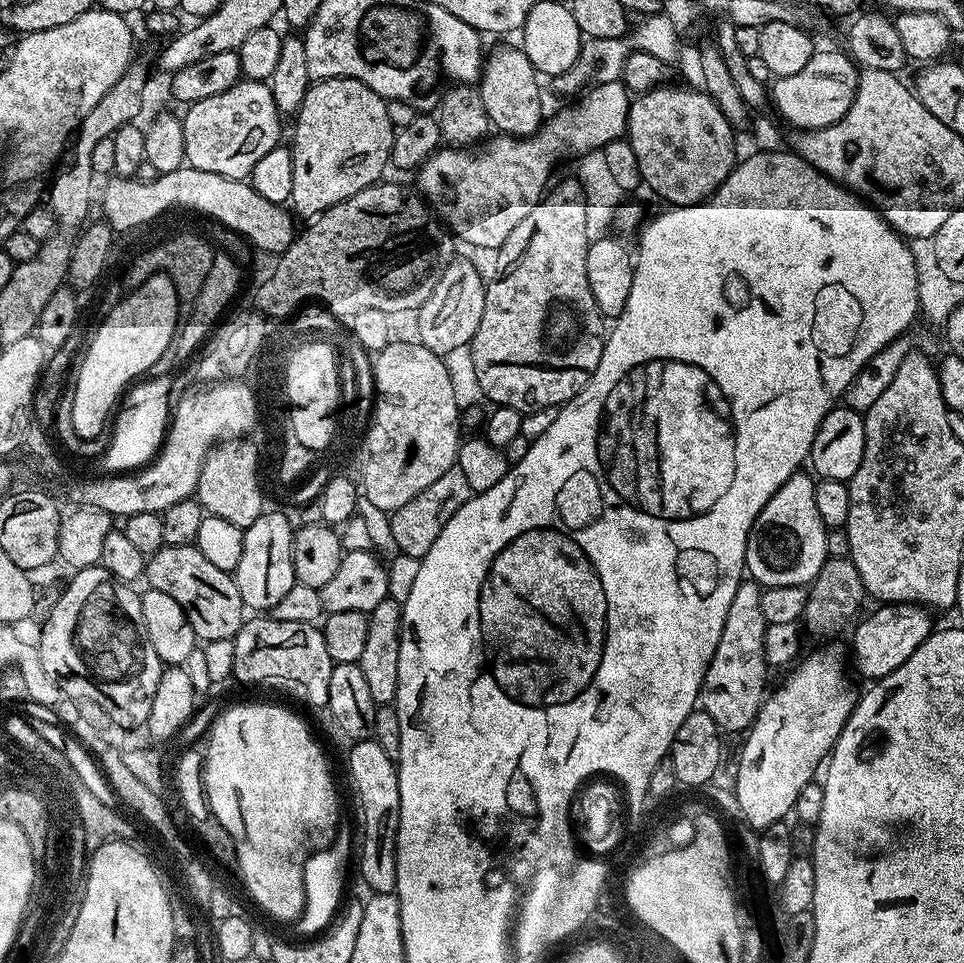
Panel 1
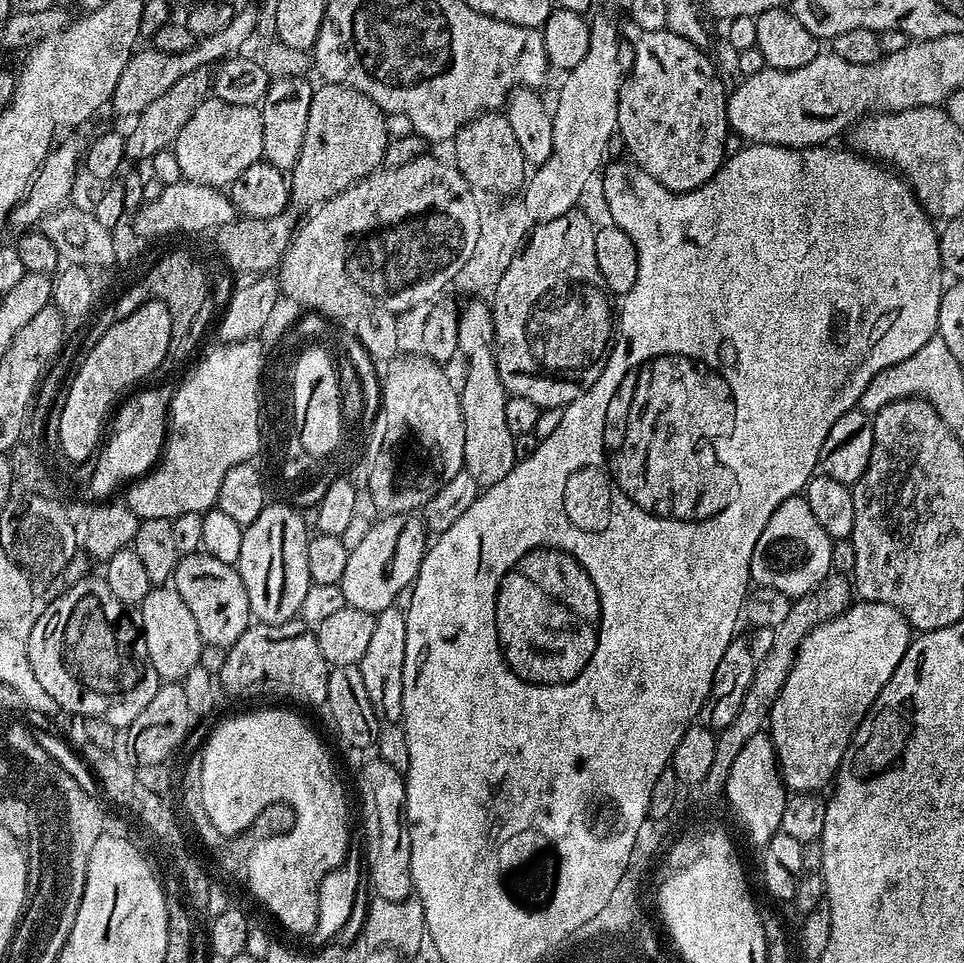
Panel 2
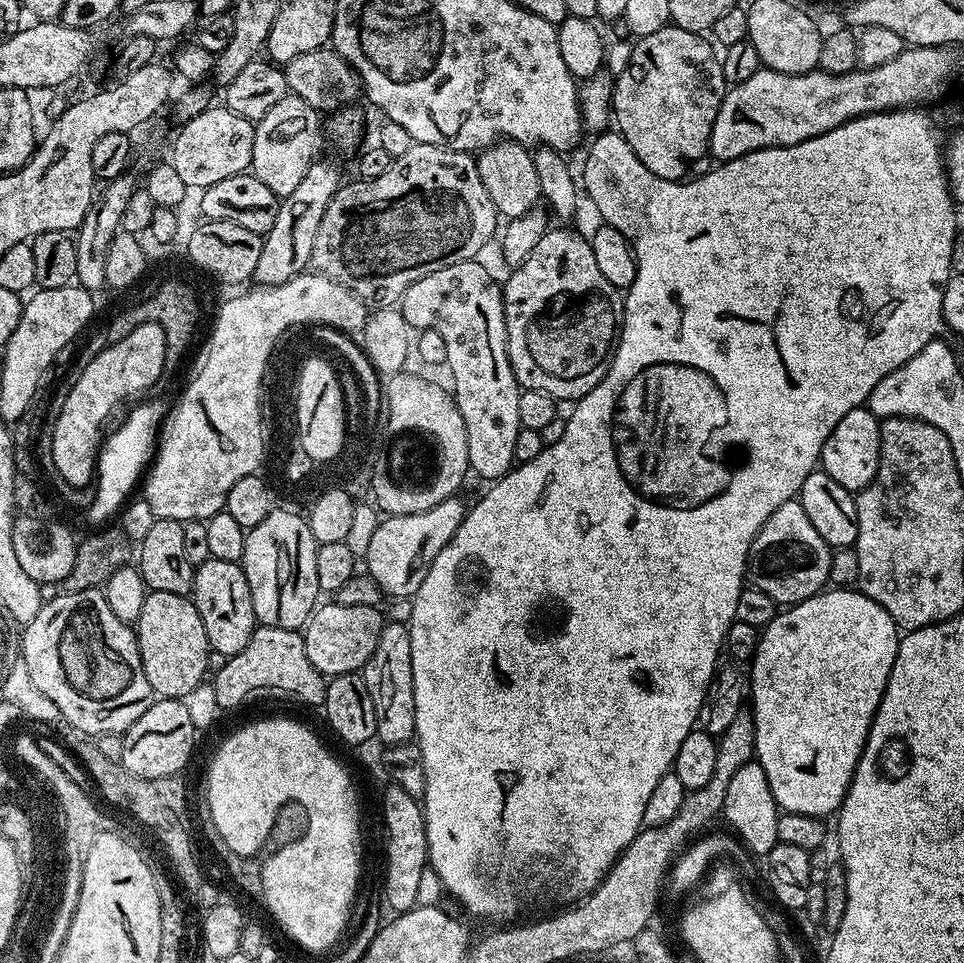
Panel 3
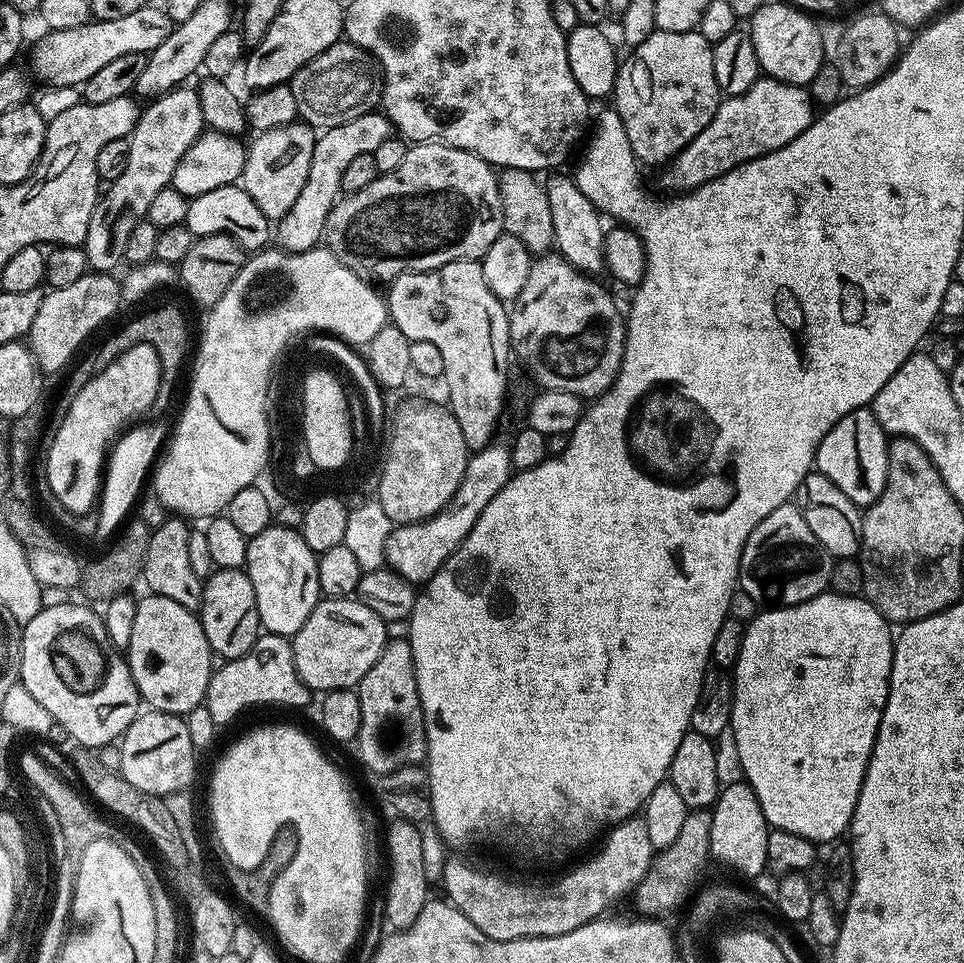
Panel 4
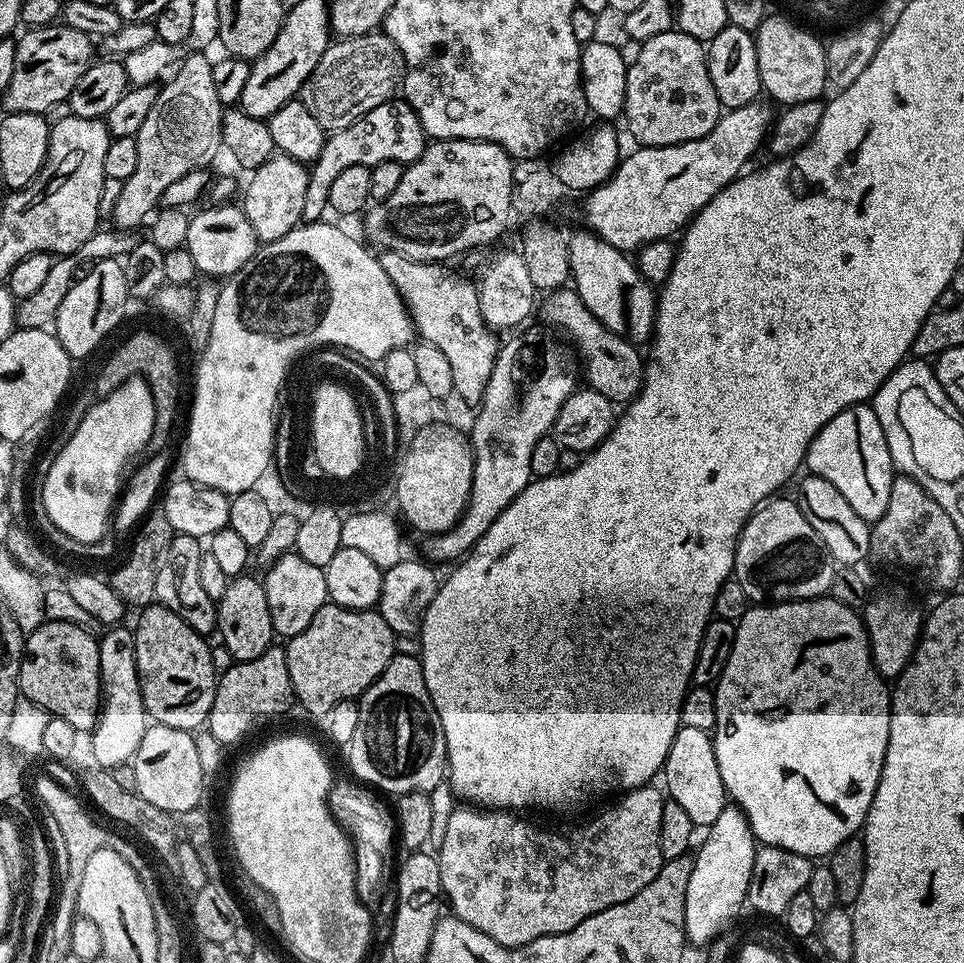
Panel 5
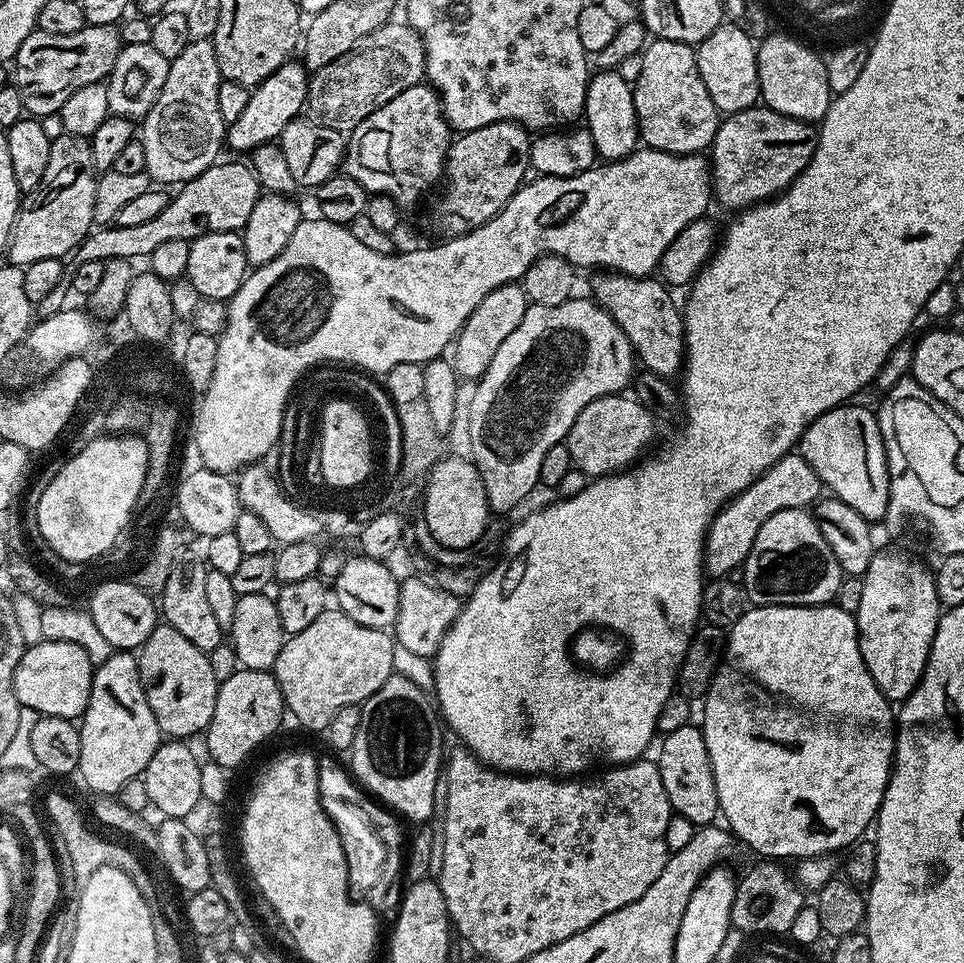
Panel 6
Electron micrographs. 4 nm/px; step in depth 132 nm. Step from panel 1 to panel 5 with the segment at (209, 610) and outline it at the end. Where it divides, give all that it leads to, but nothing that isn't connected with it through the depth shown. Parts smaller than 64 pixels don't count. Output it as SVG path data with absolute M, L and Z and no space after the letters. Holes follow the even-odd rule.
M249 574L230 576L212 601L214 618L211 631L216 632L215 643L227 649L233 660L253 660L273 647L274 633L270 622L270 606L266 606L263 583Z

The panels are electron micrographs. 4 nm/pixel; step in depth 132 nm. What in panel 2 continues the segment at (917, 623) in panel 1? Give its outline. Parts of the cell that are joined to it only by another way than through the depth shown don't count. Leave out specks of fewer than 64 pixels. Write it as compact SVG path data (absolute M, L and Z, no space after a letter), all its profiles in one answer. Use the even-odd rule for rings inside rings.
M856 602L841 616L822 622L802 642L796 651L794 666L774 702L768 716L767 731L776 749L776 762L780 766L780 778L785 789L792 792L820 792L833 783L842 758L846 754L853 734L864 720L865 714L875 702L876 696L890 682L890 674L898 670L898 662L906 654L908 645L914 639L908 620L894 606Z

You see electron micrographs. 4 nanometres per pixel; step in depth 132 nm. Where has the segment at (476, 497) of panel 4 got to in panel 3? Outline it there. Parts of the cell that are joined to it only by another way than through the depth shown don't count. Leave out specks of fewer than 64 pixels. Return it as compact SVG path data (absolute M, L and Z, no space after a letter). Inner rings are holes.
M459 495L451 496L442 502L438 502L438 506L430 506L430 510L422 510L418 514L388 516L379 521L373 537L370 539L369 550L366 555L366 562L368 562L366 572L367 575L372 576L374 582L377 583L384 594L392 598L415 596L418 586L422 586L422 578L426 578L426 574L430 570L434 558L438 558L442 546L446 546L446 542L450 542L450 538L454 538L458 526L462 526L466 504L463 504L460 499Z

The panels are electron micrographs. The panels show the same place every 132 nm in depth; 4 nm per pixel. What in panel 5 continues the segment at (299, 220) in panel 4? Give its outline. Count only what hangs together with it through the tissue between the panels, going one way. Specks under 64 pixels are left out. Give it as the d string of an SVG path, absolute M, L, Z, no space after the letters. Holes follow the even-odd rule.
M393 98L382 106L374 106L370 114L358 118L350 126L331 133L322 146L322 154L318 154L315 164L311 165L306 186L306 206L303 219L316 222L328 208L330 182L346 170L346 166L366 166L372 169L382 162L393 160L403 166L412 164L426 147L426 133L418 114L403 98Z

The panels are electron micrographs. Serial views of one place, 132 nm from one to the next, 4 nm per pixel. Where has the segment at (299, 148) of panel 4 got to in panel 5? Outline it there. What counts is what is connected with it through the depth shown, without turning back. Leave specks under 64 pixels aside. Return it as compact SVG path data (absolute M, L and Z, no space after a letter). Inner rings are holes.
M273 154L248 176L248 189L242 195L246 218L254 228L257 241L269 244L294 230L301 223L306 206L309 169L294 158Z

